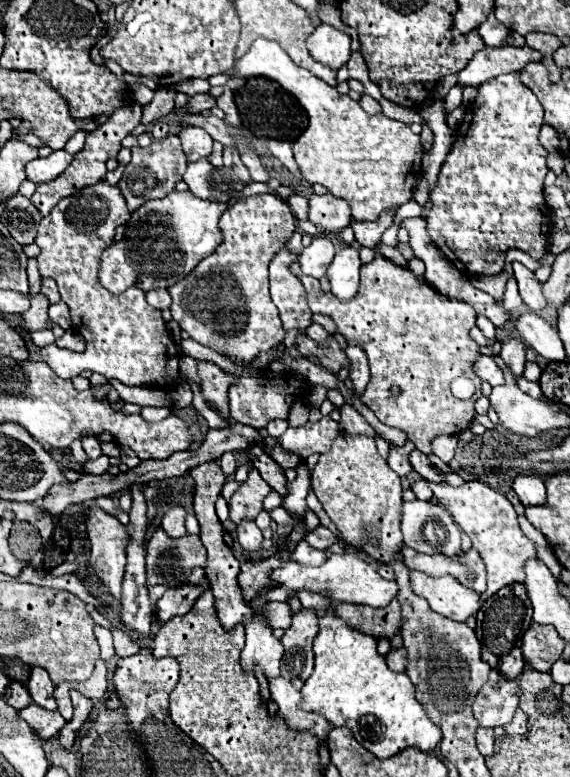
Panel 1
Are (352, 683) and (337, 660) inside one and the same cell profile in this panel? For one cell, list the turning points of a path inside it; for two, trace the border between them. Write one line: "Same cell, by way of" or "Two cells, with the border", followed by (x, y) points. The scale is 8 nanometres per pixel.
Same cell, by way of (350, 667)

